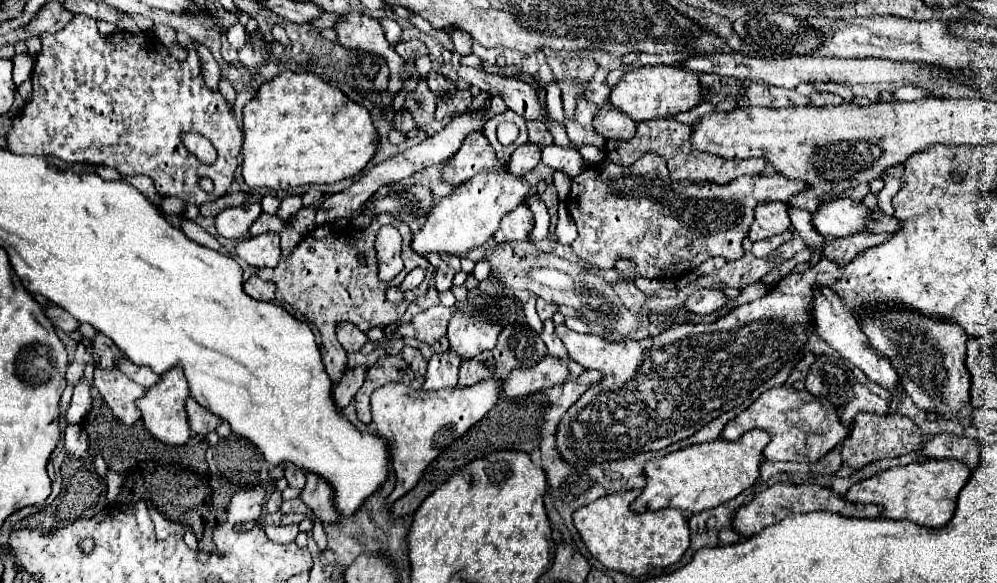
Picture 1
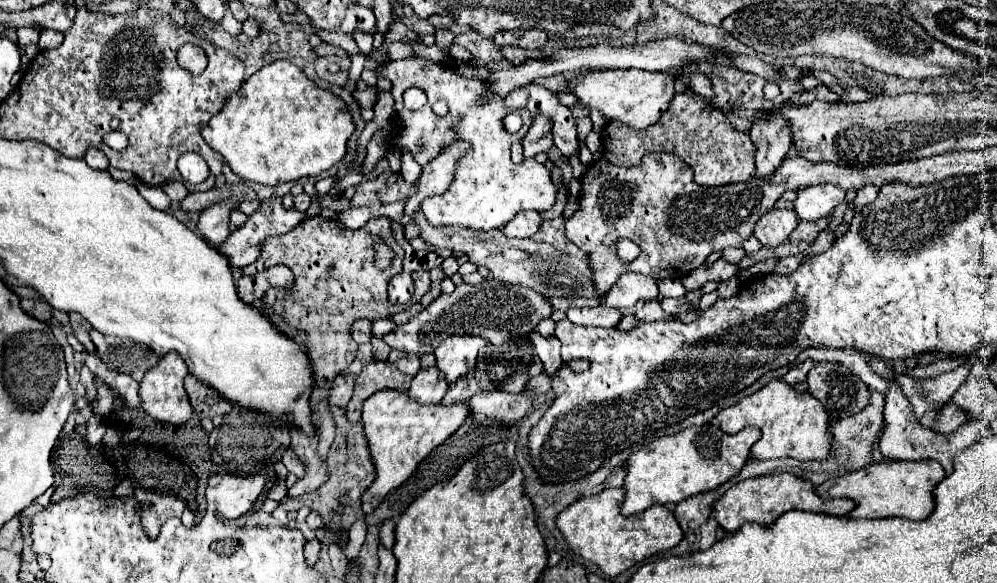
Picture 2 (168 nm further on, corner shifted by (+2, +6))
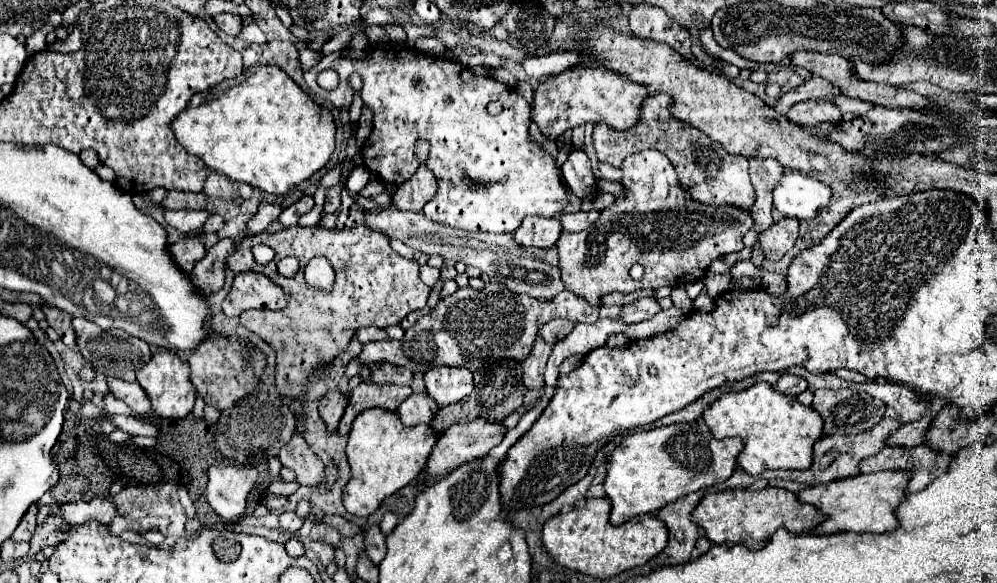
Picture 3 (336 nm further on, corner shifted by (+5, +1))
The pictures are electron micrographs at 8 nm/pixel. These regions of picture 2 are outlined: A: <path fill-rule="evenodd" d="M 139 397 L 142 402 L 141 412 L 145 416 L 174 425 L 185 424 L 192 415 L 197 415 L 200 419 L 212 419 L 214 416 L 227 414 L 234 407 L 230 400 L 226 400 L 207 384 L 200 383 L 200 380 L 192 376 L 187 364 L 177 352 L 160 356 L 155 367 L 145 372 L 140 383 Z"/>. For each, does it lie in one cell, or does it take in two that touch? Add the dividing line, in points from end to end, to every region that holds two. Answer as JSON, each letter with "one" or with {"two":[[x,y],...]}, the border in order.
{"A":{"two":[[189,372],[184,377],[183,386],[194,414]]}}

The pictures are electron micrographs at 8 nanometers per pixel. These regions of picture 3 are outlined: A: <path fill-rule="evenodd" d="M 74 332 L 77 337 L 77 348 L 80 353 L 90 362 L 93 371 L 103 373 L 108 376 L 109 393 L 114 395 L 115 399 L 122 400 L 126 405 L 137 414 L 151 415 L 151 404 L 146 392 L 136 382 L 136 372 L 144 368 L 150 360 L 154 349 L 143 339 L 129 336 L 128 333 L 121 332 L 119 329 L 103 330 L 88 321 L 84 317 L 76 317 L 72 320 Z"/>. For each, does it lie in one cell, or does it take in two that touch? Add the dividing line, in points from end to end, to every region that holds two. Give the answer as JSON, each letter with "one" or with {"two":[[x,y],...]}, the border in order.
{"A":{"two":[[108,376],[116,376],[135,382]]}}

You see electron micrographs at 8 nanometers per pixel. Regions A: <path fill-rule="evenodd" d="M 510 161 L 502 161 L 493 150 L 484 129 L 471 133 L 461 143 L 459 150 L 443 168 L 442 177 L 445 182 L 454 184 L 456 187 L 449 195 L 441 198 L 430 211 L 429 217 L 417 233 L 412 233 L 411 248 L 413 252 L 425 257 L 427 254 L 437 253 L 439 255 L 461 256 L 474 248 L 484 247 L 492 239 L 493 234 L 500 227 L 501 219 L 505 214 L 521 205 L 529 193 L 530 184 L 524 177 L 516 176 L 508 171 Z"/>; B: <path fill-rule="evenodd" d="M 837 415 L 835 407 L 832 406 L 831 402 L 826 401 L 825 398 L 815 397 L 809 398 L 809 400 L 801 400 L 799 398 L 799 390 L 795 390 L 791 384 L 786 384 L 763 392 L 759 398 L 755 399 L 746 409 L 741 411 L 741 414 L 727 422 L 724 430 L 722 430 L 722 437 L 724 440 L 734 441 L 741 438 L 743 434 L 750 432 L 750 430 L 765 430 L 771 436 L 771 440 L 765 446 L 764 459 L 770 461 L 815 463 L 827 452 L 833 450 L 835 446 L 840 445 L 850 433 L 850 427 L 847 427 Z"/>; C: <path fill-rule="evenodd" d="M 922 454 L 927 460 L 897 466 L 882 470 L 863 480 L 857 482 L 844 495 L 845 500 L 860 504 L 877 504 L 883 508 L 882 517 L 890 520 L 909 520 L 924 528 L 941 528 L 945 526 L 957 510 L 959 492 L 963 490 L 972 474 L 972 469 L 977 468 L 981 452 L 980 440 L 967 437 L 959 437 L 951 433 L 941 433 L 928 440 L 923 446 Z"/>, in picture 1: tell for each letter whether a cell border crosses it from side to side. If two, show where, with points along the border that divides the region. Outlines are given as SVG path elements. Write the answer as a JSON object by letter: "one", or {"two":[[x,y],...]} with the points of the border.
{"A":{"two":[[507,171],[498,170],[477,173],[456,187]]},"B":"one","C":{"two":[[928,459],[959,459],[972,468]]}}

